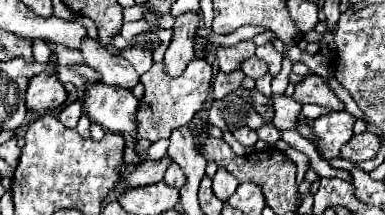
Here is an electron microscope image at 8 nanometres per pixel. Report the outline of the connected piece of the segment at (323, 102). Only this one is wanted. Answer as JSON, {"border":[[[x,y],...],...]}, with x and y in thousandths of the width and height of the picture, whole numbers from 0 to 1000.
{"border":[[[808,344],[787,381],[777,381],[766,400],[761,456],[777,484],[823,484],[823,493],[855,502],[862,516],[888,516],[896,507],[896,484],[849,400],[849,381],[834,353],[823,353],[823,344]]]}

